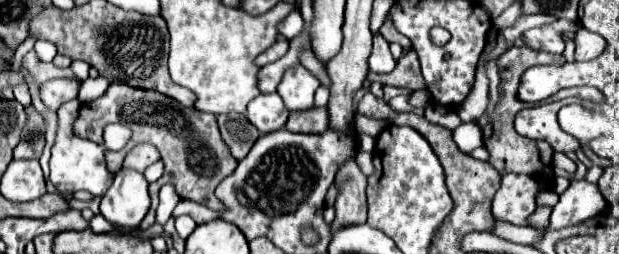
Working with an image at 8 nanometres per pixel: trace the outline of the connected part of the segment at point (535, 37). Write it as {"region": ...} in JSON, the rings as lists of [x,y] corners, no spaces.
{"region":[[[545,24],[539,28],[531,28],[523,32],[525,46],[531,50],[565,50],[563,34],[553,28],[555,24]]]}

